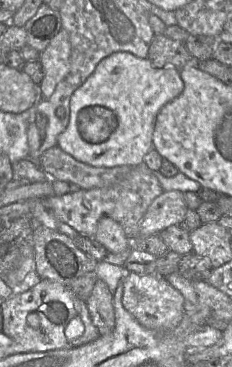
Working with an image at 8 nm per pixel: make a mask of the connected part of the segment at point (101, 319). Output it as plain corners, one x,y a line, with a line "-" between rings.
97,279
91,295
85,303
99,334
105,335
112,332
115,327
113,294
104,281

